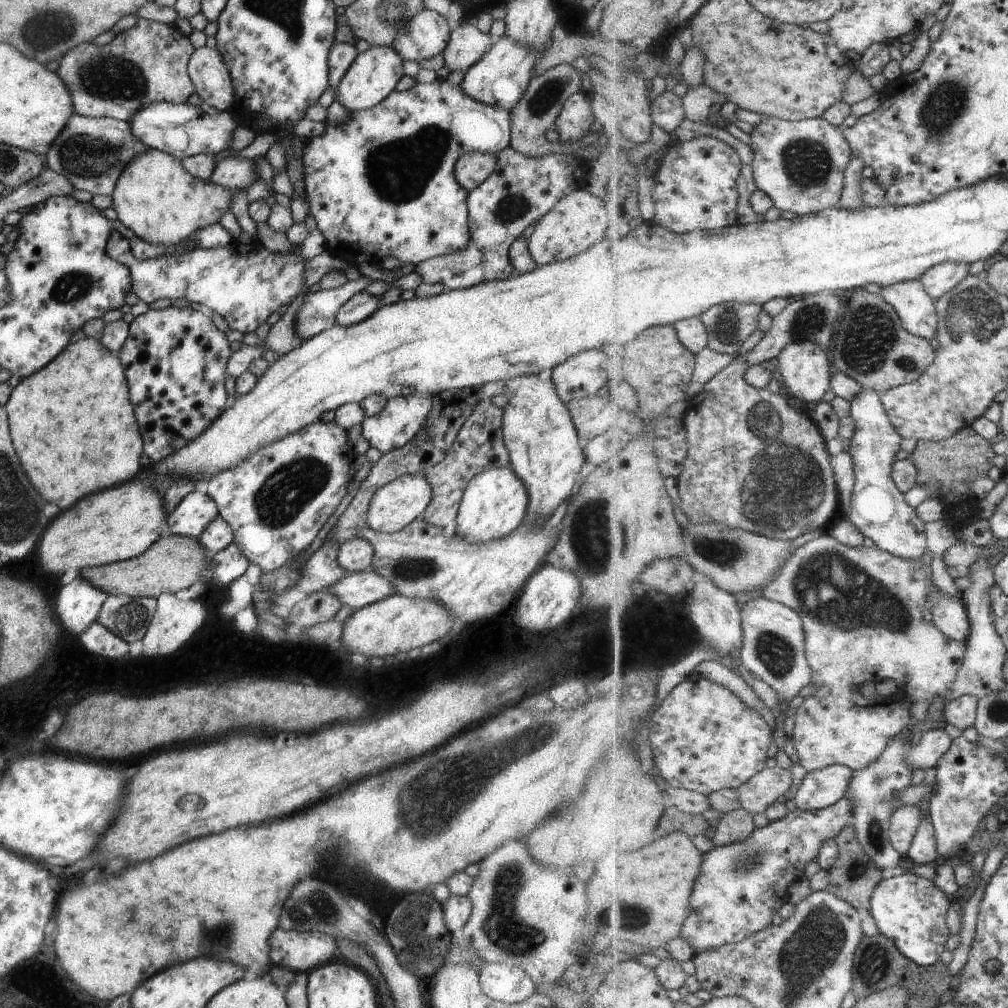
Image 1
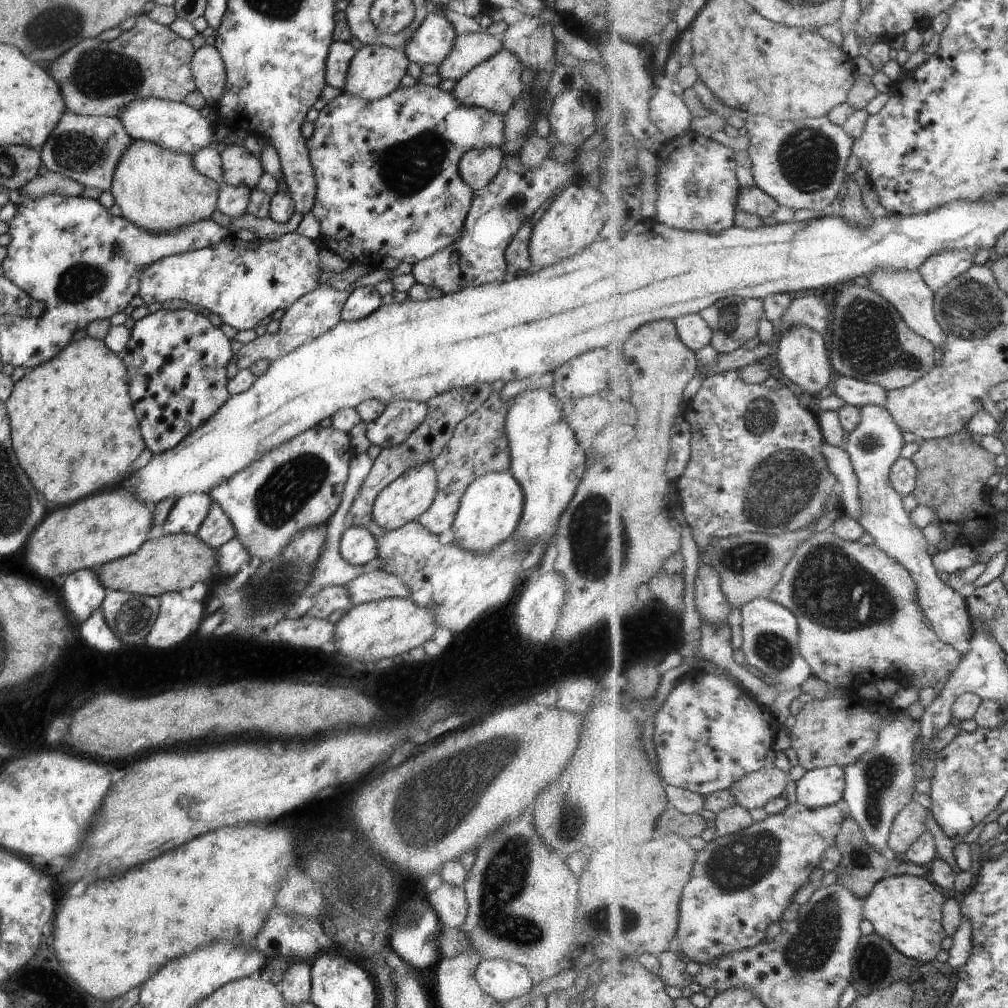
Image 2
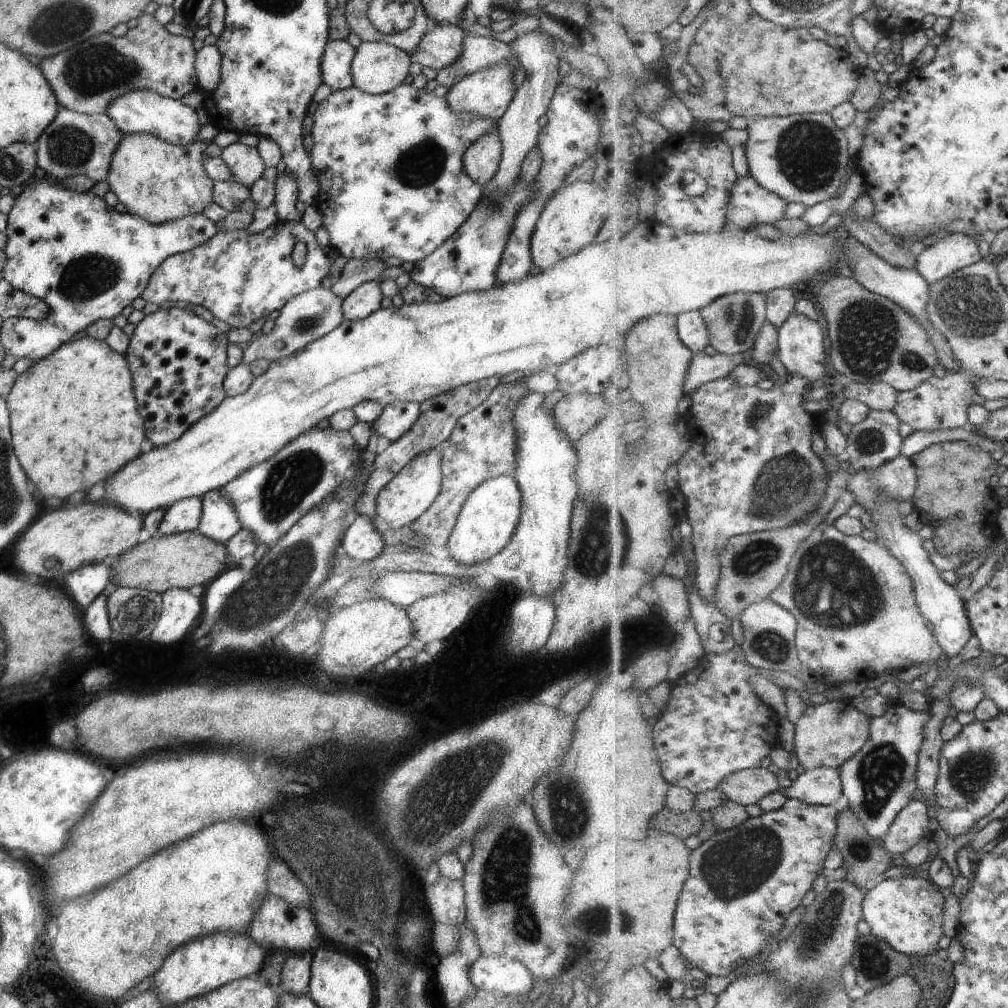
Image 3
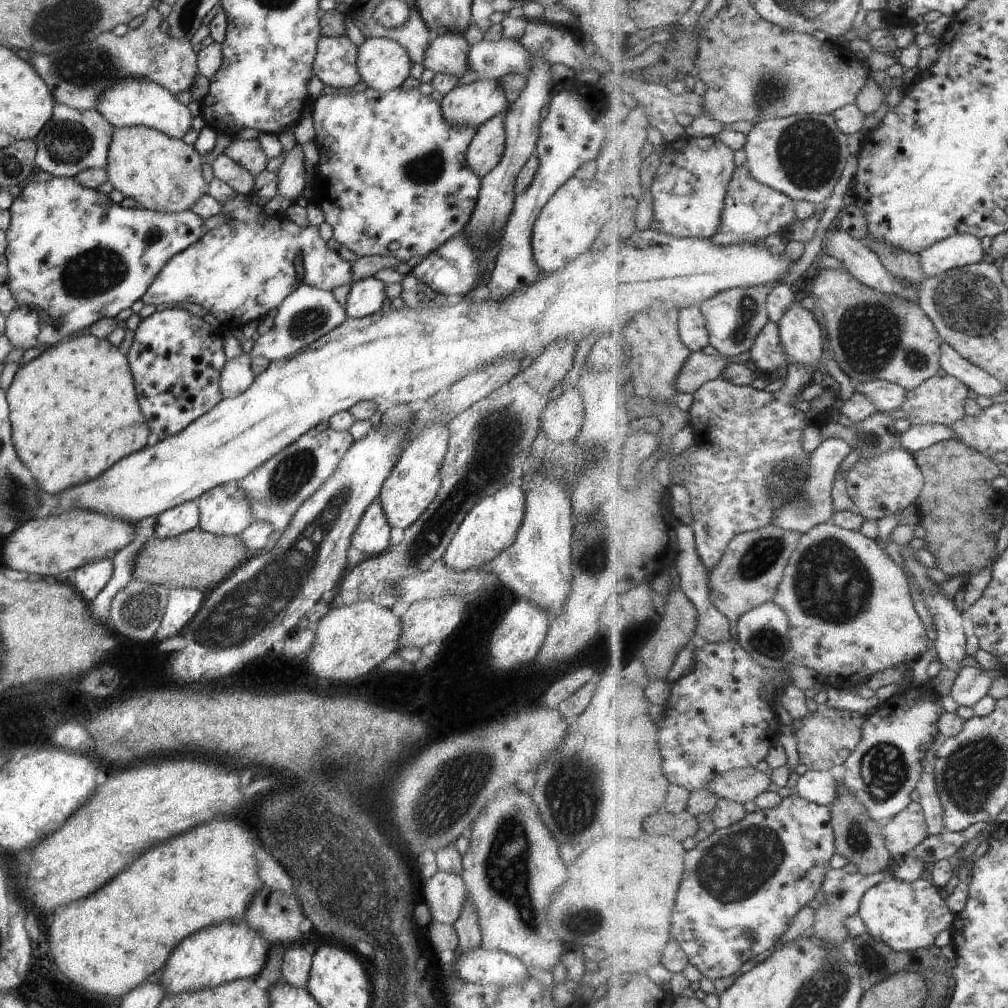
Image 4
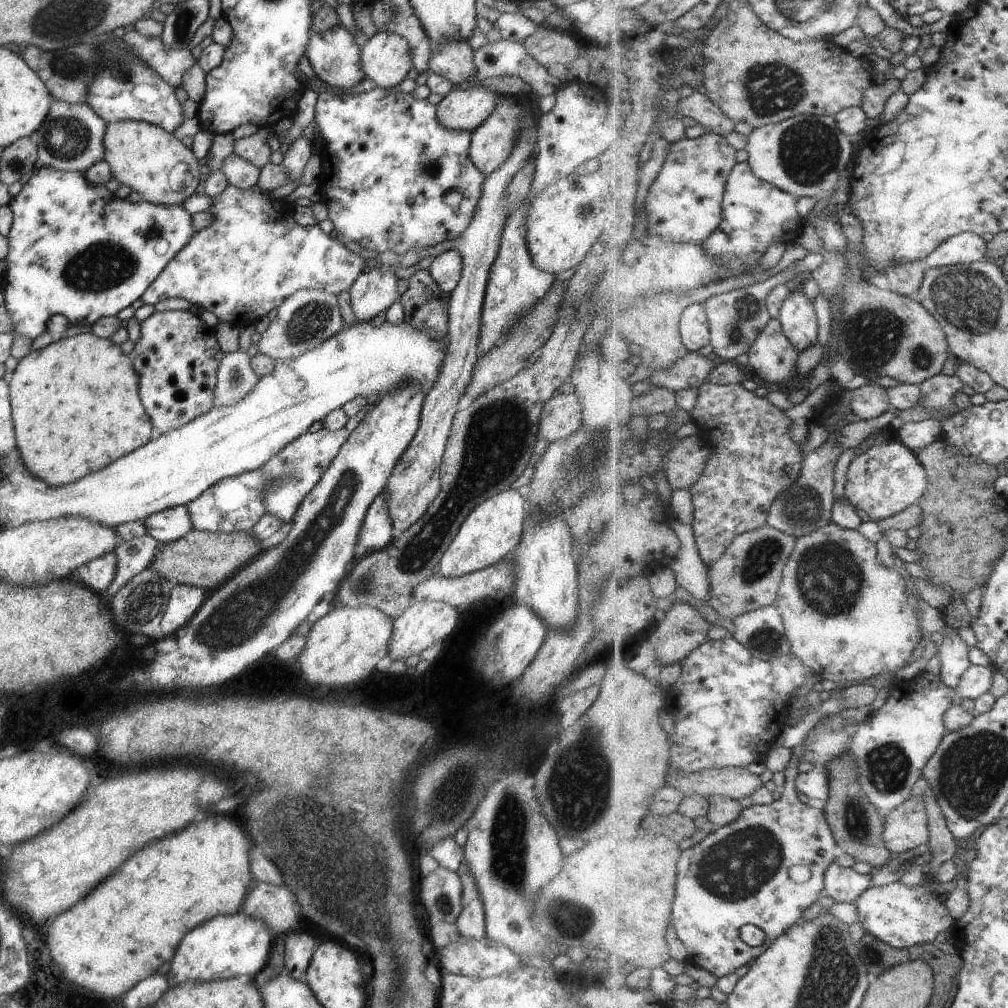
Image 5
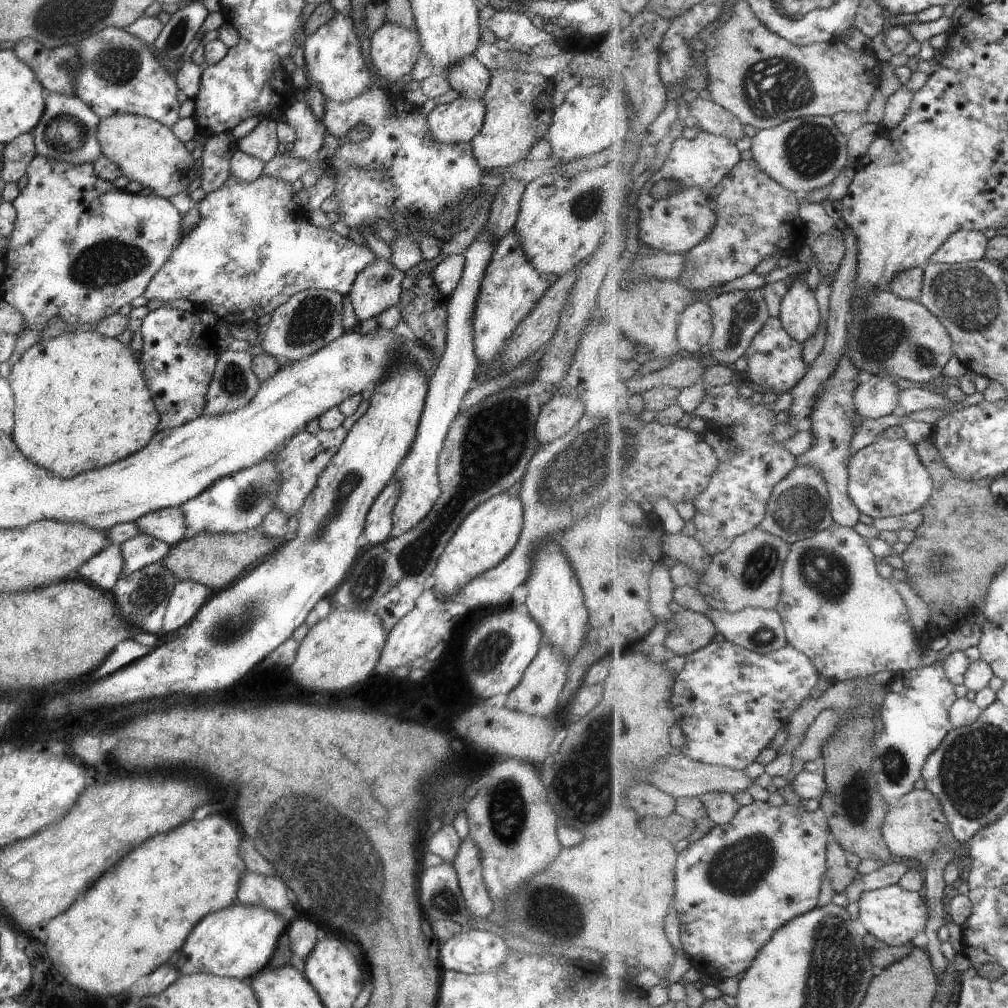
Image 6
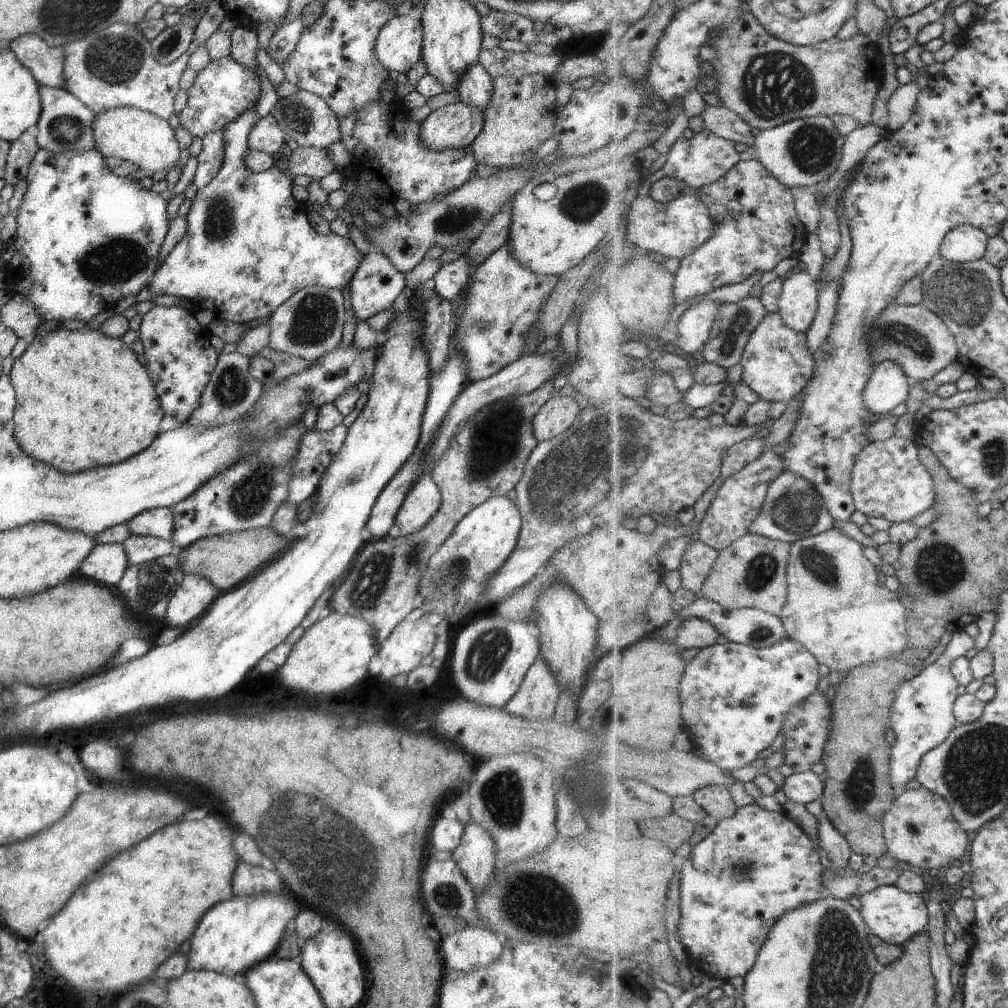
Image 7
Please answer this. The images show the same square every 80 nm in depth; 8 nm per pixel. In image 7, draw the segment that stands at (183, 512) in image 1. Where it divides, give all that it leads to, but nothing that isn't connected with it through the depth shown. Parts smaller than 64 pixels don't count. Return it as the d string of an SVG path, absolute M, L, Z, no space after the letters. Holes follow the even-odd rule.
M157 507L137 513L125 522L131 535L159 537L170 540L172 514L168 507Z

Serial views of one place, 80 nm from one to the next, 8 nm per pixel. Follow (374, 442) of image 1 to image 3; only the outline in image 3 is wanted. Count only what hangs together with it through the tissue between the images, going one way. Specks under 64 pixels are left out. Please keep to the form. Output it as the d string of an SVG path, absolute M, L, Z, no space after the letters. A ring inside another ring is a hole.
M399 401L382 407L381 414L370 424L373 430L390 441L397 440L418 415L418 404Z

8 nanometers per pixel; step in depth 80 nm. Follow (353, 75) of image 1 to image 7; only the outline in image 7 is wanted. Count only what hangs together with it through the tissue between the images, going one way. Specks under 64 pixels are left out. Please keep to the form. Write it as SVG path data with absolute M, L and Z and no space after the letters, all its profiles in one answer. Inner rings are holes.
M395 15L380 29L374 42L376 59L392 74L406 73L421 60L422 26L417 19Z

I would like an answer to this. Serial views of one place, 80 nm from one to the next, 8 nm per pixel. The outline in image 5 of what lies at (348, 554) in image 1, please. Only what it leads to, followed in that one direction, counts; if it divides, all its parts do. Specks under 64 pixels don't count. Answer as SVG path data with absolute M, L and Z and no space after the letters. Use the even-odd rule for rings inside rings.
M381 491L367 508L356 540L360 553L385 548L393 539L394 531L388 515L387 497L387 492Z

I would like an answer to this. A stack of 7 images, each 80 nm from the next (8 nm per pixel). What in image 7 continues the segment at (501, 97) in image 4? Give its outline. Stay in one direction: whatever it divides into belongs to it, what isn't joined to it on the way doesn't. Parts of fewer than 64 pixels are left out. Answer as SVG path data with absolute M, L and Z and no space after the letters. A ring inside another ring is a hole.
M461 101L436 108L420 122L418 136L421 146L437 152L445 149L466 149L479 134L483 124L482 118L480 109L471 108Z

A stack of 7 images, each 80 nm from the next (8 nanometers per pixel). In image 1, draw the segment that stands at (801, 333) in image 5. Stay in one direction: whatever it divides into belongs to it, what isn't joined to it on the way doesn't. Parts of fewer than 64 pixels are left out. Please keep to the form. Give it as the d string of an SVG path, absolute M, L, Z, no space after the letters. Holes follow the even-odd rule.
M802 340L788 344L776 359L786 386L795 397L802 400L802 404L807 401L820 403L825 392L831 389L831 362L827 358L827 352L819 343Z

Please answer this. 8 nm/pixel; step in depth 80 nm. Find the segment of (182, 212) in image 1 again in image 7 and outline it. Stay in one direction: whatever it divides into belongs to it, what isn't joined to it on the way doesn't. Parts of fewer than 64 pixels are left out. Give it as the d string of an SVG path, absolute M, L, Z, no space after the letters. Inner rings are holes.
M113 105L112 107L101 109L101 112L96 112L90 122L90 132L92 133L92 141L94 147L104 156L104 158L115 157L132 162L136 166L134 171L143 170L145 177L152 178L157 171L169 172L171 167L177 164L179 160L179 148L175 139L174 130L169 127L169 123L162 118L159 118L152 112L140 109L135 105Z

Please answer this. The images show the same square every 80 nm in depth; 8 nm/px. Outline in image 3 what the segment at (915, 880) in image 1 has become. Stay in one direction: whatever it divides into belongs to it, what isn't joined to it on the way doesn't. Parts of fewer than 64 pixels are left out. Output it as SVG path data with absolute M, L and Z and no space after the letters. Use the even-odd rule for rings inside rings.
M925 873L919 876L885 879L866 891L863 920L868 924L871 934L888 942L895 950L906 955L930 955L938 951L939 940L944 935L946 919L946 893L942 891Z

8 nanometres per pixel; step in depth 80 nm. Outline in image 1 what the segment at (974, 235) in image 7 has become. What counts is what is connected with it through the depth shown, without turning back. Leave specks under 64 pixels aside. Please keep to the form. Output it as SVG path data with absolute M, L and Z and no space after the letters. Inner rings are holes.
M946 262L929 268L921 276L920 281L929 296L936 301L951 291L952 288L955 288L960 282L963 282L967 275L969 275L969 264Z

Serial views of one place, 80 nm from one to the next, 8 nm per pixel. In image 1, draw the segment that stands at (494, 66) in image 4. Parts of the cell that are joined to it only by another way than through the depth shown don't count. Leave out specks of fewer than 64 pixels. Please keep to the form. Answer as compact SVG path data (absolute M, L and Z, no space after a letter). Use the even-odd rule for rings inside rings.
M465 17L465 20L450 32L442 52L444 65L450 73L456 70L464 73L497 40L491 34L479 31L475 18Z

